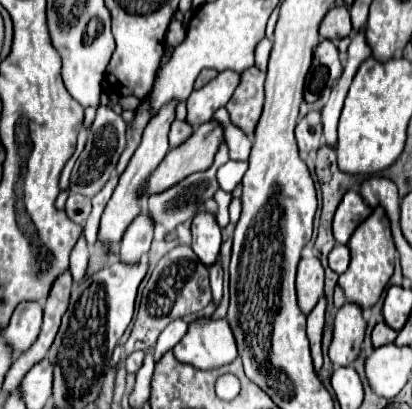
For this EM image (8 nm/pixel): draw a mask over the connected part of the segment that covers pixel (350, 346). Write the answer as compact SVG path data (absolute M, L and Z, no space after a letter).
M346 302L334 320L334 336L328 348L328 356L334 368L352 366L360 354L360 346L364 340L366 322L362 318L362 310L356 304Z

